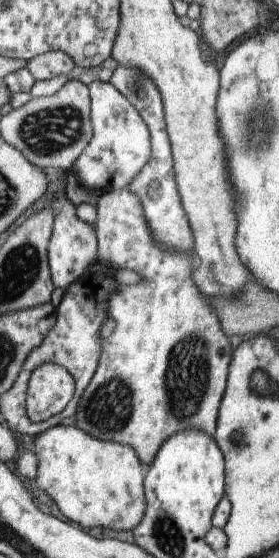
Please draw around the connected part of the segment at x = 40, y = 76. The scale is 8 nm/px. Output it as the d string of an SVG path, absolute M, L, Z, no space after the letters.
M63 52L39 54L26 62L26 68L35 80L48 80L50 77L67 75L74 66L71 57Z

